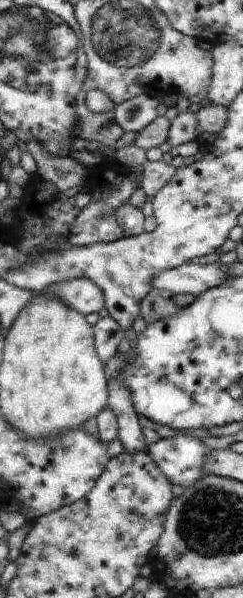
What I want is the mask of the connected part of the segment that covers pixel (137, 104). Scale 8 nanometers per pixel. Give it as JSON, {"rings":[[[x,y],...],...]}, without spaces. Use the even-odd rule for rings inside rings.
{"rings":[[[139,96],[115,106],[115,121],[125,130],[142,132],[159,117],[159,100],[153,96]]]}

